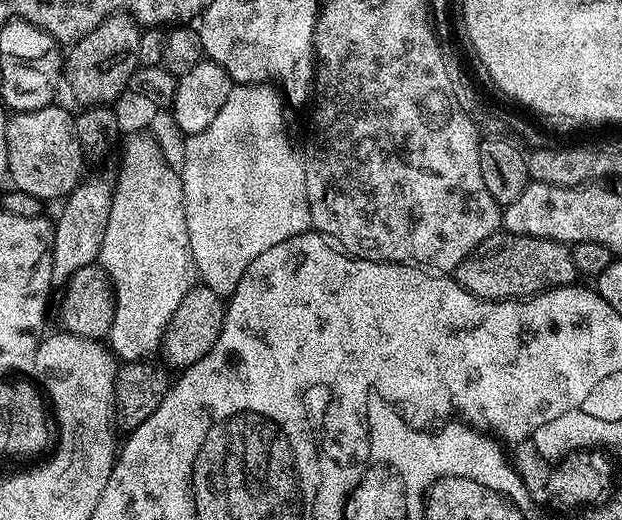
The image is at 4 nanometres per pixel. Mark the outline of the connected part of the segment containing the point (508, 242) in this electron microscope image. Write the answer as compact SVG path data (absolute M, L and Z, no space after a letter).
M498 232L487 236L479 248L472 250L457 265L455 277L461 287L476 298L503 302L524 300L544 290L572 286L578 281L579 275L572 249L566 243L526 234Z

